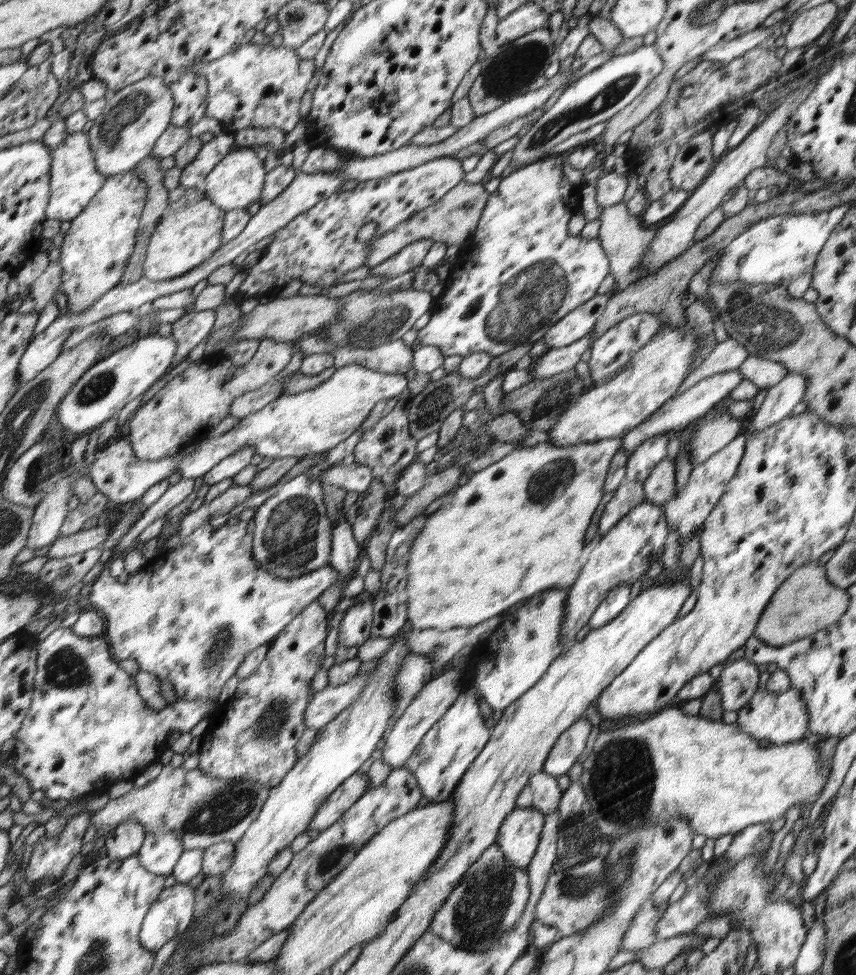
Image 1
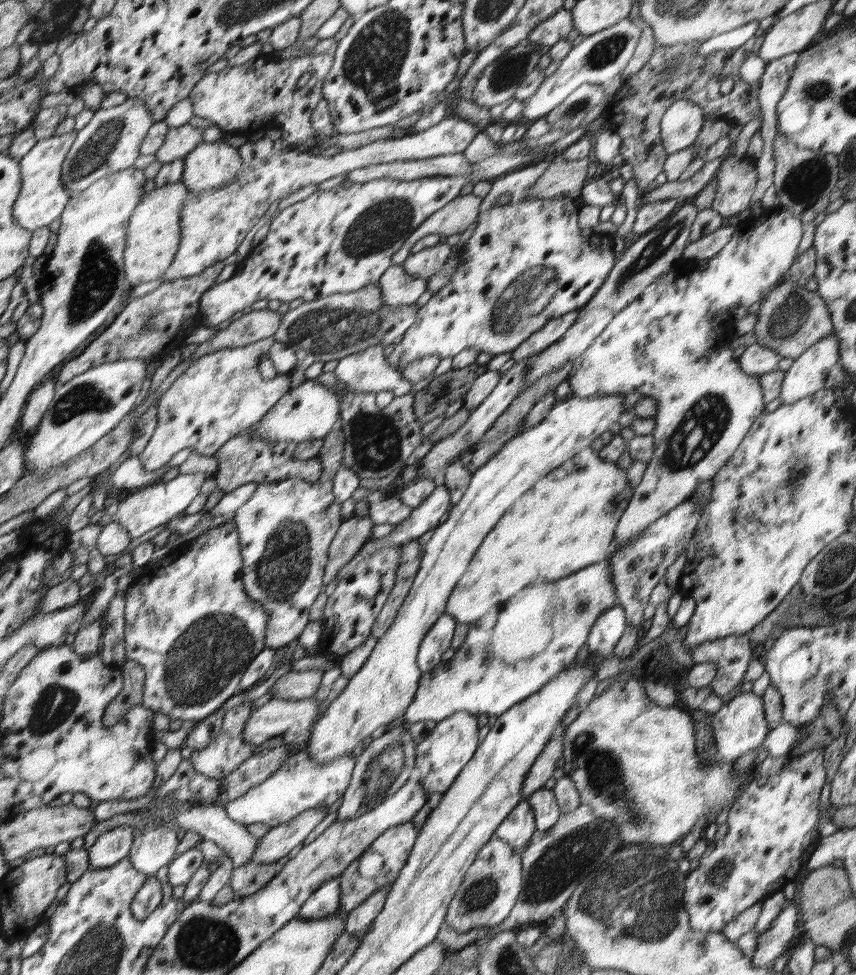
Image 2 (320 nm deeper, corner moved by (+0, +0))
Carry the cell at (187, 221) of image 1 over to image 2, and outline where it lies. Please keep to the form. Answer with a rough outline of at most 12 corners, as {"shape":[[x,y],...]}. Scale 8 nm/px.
{"shape":[[155,187],[126,227],[125,282],[160,278],[180,242],[190,190]]}

